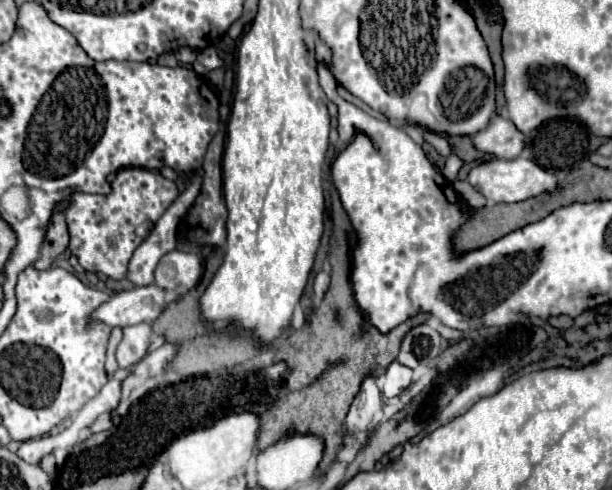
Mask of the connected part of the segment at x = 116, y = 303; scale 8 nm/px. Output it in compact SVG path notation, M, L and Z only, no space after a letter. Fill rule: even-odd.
M157 284L119 292L111 296L109 302L101 304L93 312L93 318L105 322L111 328L115 326L125 328L125 326L139 324L139 322L153 322L167 308L165 294L167 292L159 288Z

